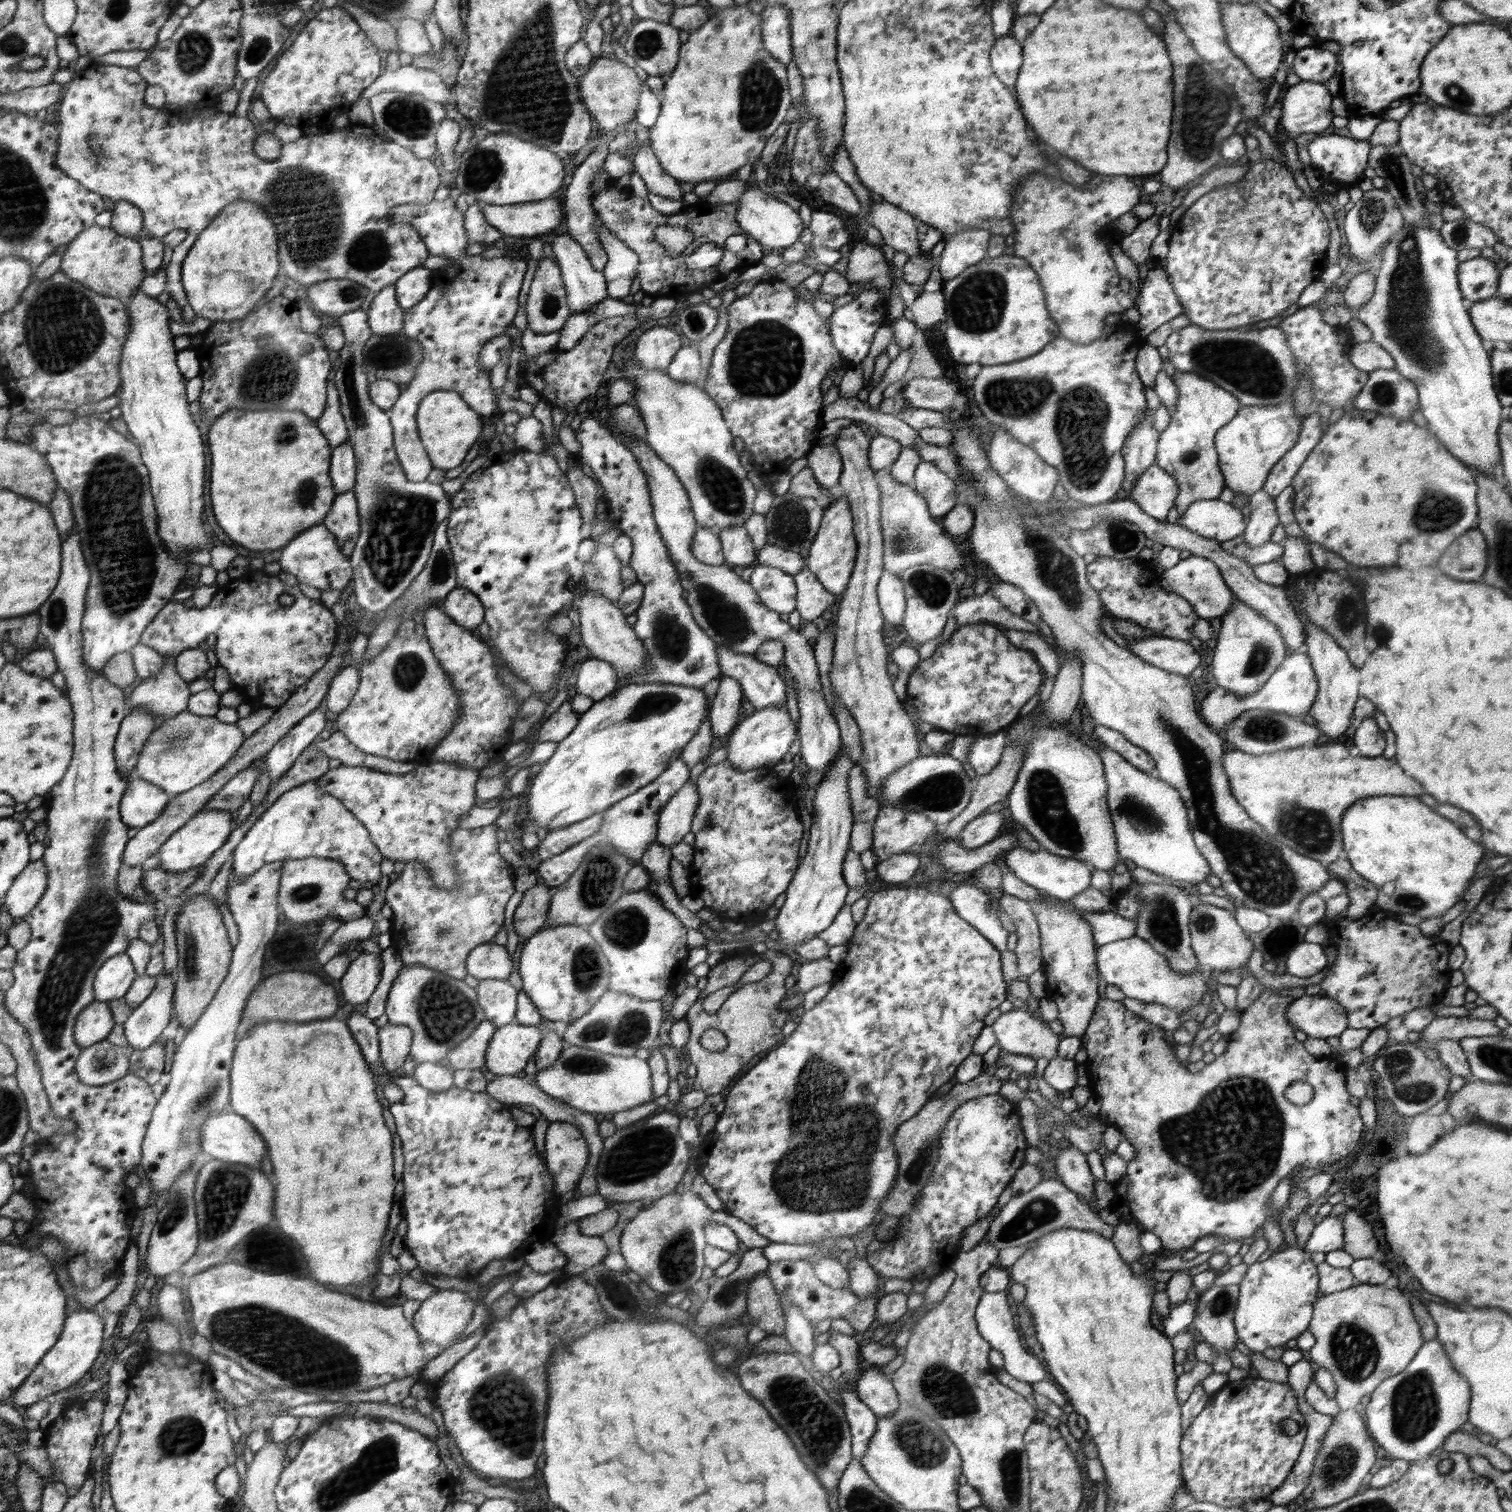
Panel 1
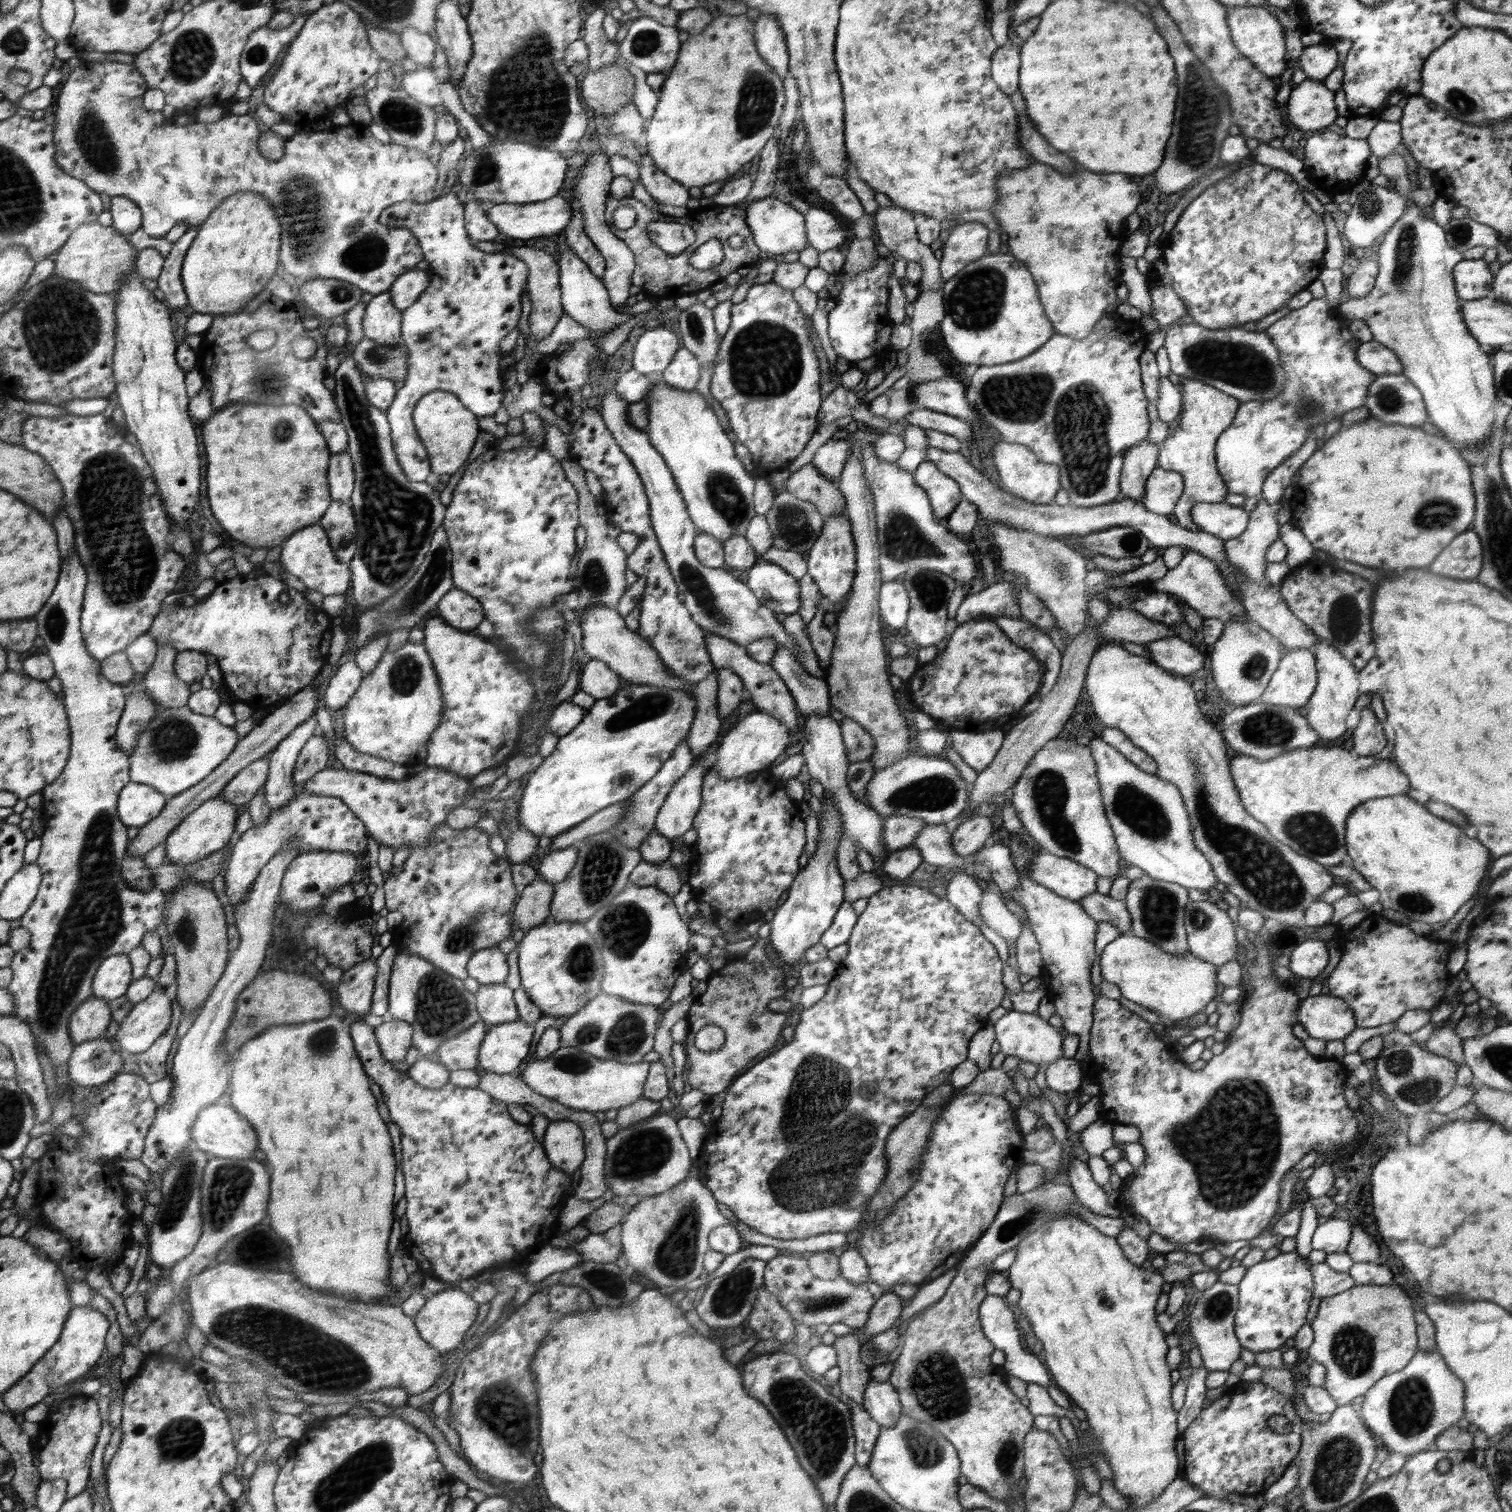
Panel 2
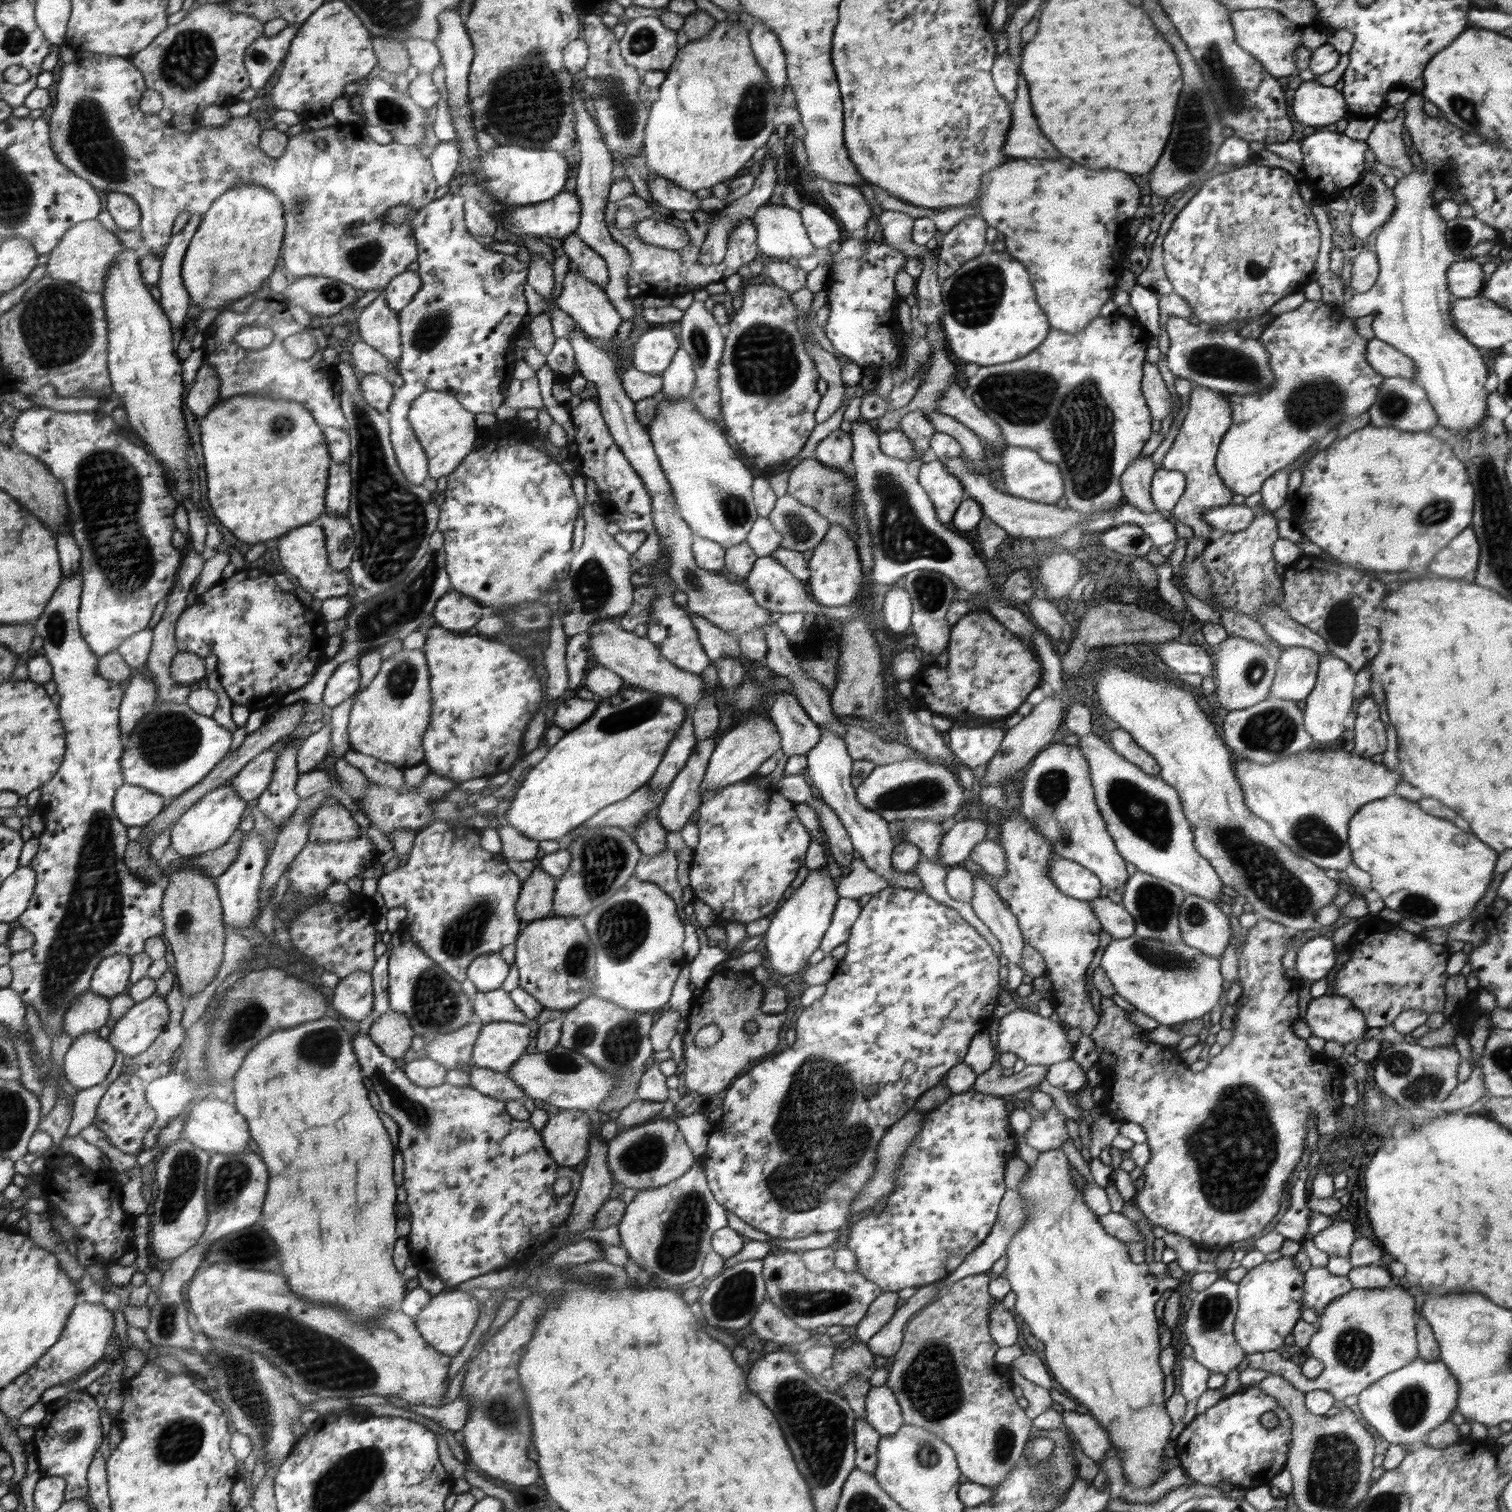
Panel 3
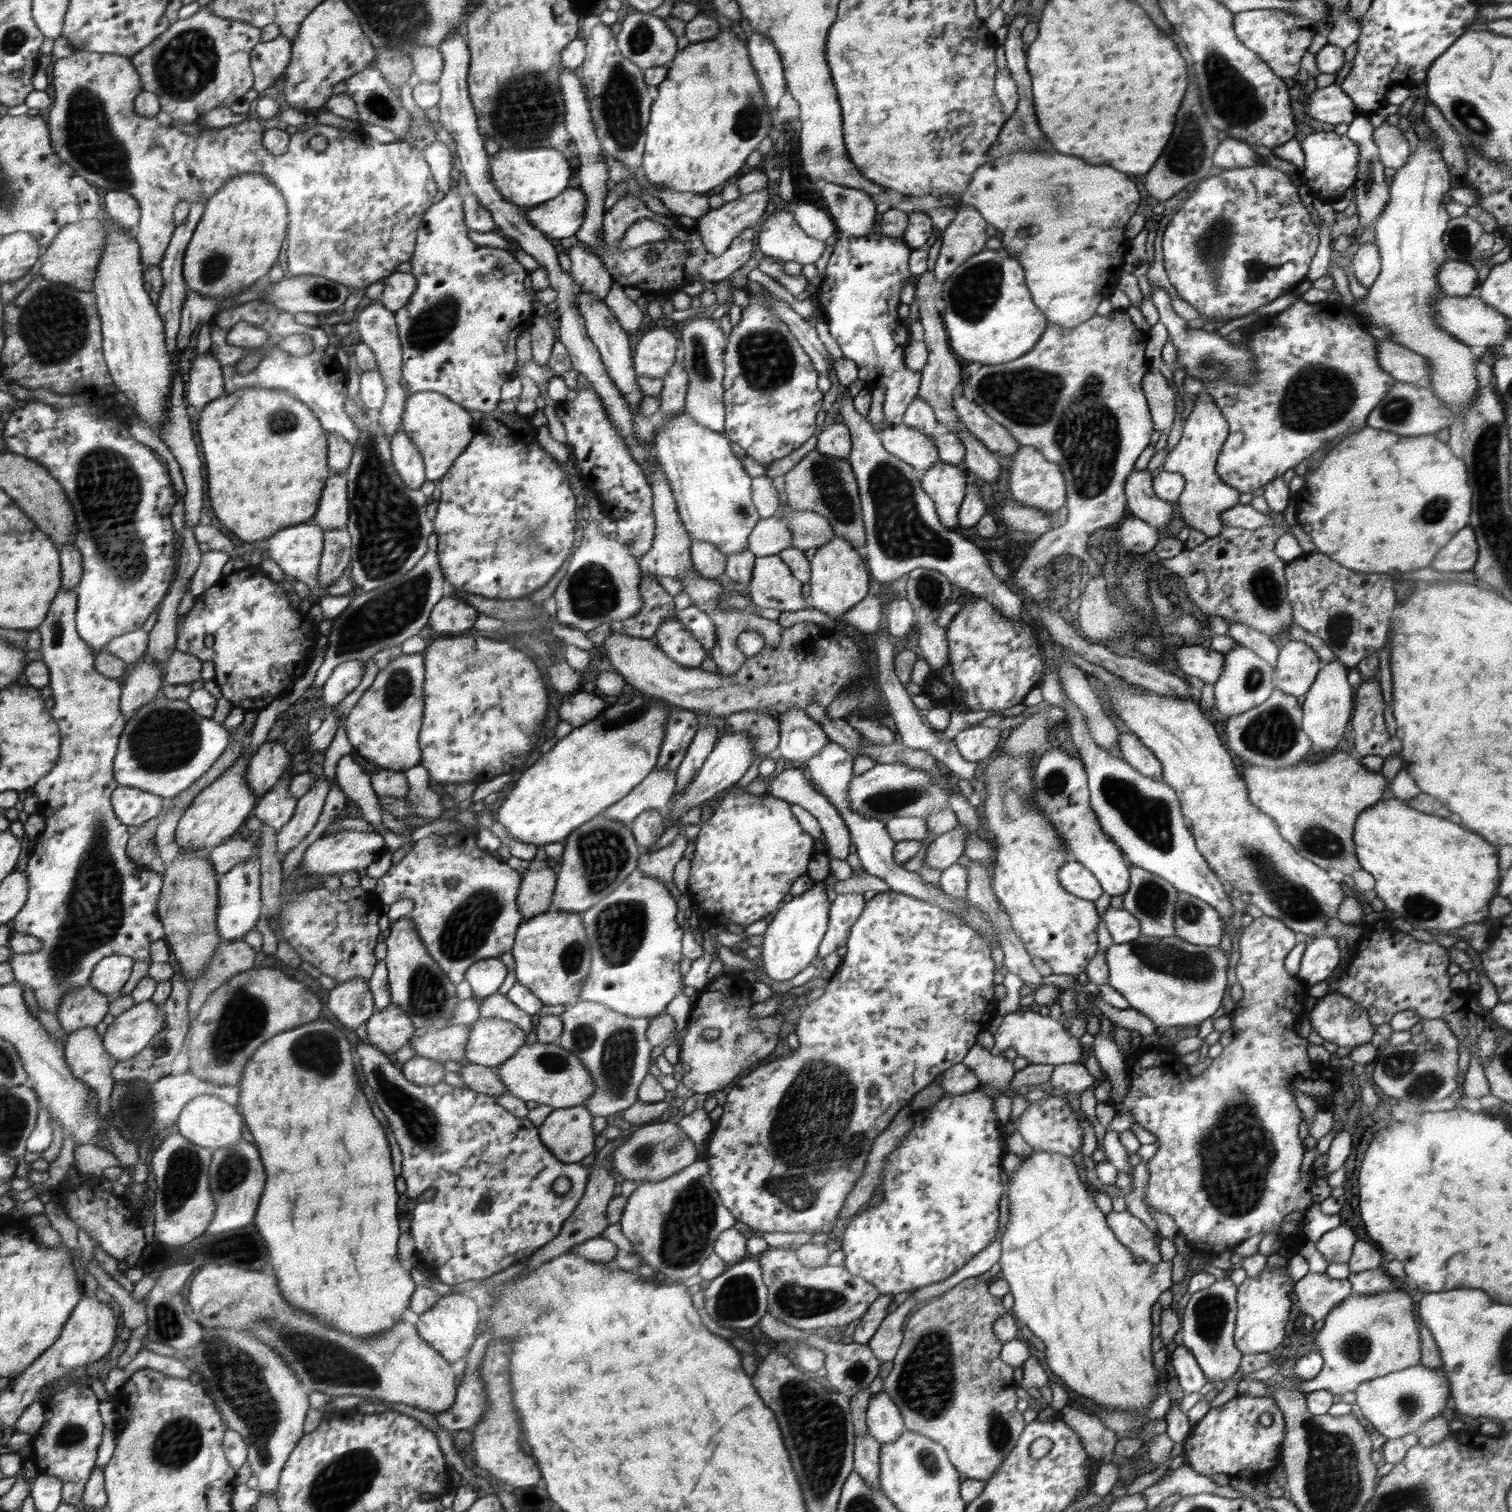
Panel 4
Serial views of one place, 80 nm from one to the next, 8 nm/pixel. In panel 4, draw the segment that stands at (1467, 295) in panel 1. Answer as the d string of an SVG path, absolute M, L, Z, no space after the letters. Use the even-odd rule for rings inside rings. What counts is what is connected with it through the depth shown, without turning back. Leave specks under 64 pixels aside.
M1446 261L1439 268L1437 283L1443 294L1466 296L1477 289L1478 273L1473 265L1460 261Z

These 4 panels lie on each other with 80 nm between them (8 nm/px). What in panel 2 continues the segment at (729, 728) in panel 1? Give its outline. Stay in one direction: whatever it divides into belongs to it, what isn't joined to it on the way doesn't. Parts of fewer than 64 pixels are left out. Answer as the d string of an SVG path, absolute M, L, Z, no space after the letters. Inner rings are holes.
M728 669L716 670L719 680L717 692L717 713L721 722L726 722L732 716L732 712L738 708L745 698L745 688L738 675L734 675Z

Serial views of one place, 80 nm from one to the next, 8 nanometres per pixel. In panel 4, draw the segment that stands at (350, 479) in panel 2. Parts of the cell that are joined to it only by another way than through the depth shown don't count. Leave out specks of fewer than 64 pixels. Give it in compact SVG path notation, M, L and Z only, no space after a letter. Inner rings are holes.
M345 473L330 475L312 522L316 522L326 536L328 530L347 530L348 513L346 475Z

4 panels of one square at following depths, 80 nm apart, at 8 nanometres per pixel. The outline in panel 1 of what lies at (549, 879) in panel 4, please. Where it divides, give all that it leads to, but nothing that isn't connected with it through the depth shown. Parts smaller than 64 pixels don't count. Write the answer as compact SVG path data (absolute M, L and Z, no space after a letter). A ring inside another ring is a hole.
M534 885L523 892L522 900L514 913L514 932L521 940L534 936L544 928L552 896L546 885Z

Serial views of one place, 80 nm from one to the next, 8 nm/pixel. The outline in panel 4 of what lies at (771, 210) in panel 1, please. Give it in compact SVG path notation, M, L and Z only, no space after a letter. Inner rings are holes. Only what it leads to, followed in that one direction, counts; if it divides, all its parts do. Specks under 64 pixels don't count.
M777 211L766 218L758 234L758 246L760 252L765 256L772 256L780 262L794 262L804 264L814 264L824 252L824 249L830 246L830 242L816 240L808 236L802 228L797 225L793 211Z

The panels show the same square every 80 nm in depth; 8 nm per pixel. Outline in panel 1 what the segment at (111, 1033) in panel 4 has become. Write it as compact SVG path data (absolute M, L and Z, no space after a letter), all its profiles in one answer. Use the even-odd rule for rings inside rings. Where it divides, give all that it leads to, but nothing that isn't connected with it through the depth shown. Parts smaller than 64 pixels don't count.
M161 973L158 984L147 999L133 1009L124 1023L124 1040L128 1047L144 1050L162 1039L162 1032L172 1018L175 984L172 974Z

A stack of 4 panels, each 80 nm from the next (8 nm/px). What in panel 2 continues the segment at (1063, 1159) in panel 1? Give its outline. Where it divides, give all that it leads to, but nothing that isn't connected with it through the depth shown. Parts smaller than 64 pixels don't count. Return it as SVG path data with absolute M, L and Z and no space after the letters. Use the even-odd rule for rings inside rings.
M1077 1157L1069 1161L1066 1168L1066 1176L1070 1182L1071 1189L1075 1197L1087 1206L1094 1214L1104 1217L1120 1217L1121 1208L1115 1208L1108 1203L1108 1196L1102 1189L1102 1186L1096 1184L1092 1178L1087 1162Z

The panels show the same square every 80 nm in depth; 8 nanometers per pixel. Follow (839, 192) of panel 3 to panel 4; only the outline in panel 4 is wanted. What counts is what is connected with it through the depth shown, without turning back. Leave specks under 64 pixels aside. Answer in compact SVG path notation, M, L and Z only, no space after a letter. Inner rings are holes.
M832 183L821 184L821 191L837 231L848 237L868 235L876 206L866 191Z

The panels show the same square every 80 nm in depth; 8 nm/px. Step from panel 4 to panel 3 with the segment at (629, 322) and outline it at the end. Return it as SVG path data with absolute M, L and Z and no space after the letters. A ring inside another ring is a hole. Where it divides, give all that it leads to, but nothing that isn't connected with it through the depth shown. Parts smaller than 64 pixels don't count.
M574 89L574 93L572 93L573 99L576 99L576 102L574 102L574 127L579 136L582 157L576 178L575 193L582 203L582 216L579 218L579 228L575 230L575 233L606 261L609 277L604 288L605 293L612 306L622 315L622 322L634 321L636 309L634 309L632 297L628 295L629 284L627 283L627 272L631 265L631 258L626 247L611 237L605 221L605 208L609 203L609 191L614 182L614 159L602 140L599 128L590 114L587 113L584 102L580 100L579 92L580 90Z

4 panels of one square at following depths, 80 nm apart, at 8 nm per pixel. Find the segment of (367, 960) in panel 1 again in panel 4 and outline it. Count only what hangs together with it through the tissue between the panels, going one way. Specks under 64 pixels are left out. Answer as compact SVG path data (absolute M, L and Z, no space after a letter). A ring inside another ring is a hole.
M356 977L354 980L338 983L328 996L328 1009L336 1016L339 1024L356 1031L375 1014L375 1000L370 982Z

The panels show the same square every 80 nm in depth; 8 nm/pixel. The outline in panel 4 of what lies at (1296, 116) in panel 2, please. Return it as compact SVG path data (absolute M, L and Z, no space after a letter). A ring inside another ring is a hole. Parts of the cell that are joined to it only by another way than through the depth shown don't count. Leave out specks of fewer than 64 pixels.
M1336 84L1305 91L1306 116L1328 124L1352 123L1358 110L1352 99Z

